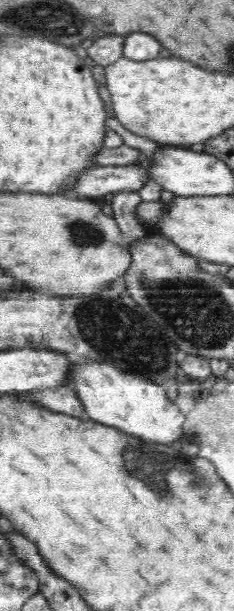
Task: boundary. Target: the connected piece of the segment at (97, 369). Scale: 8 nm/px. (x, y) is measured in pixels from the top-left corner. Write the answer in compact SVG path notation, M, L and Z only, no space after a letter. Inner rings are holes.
M92 361L74 363L66 384L71 385L78 394L86 417L100 424L153 443L166 444L184 437L185 416L175 403L170 402L166 388L155 381L124 372L106 363Z

